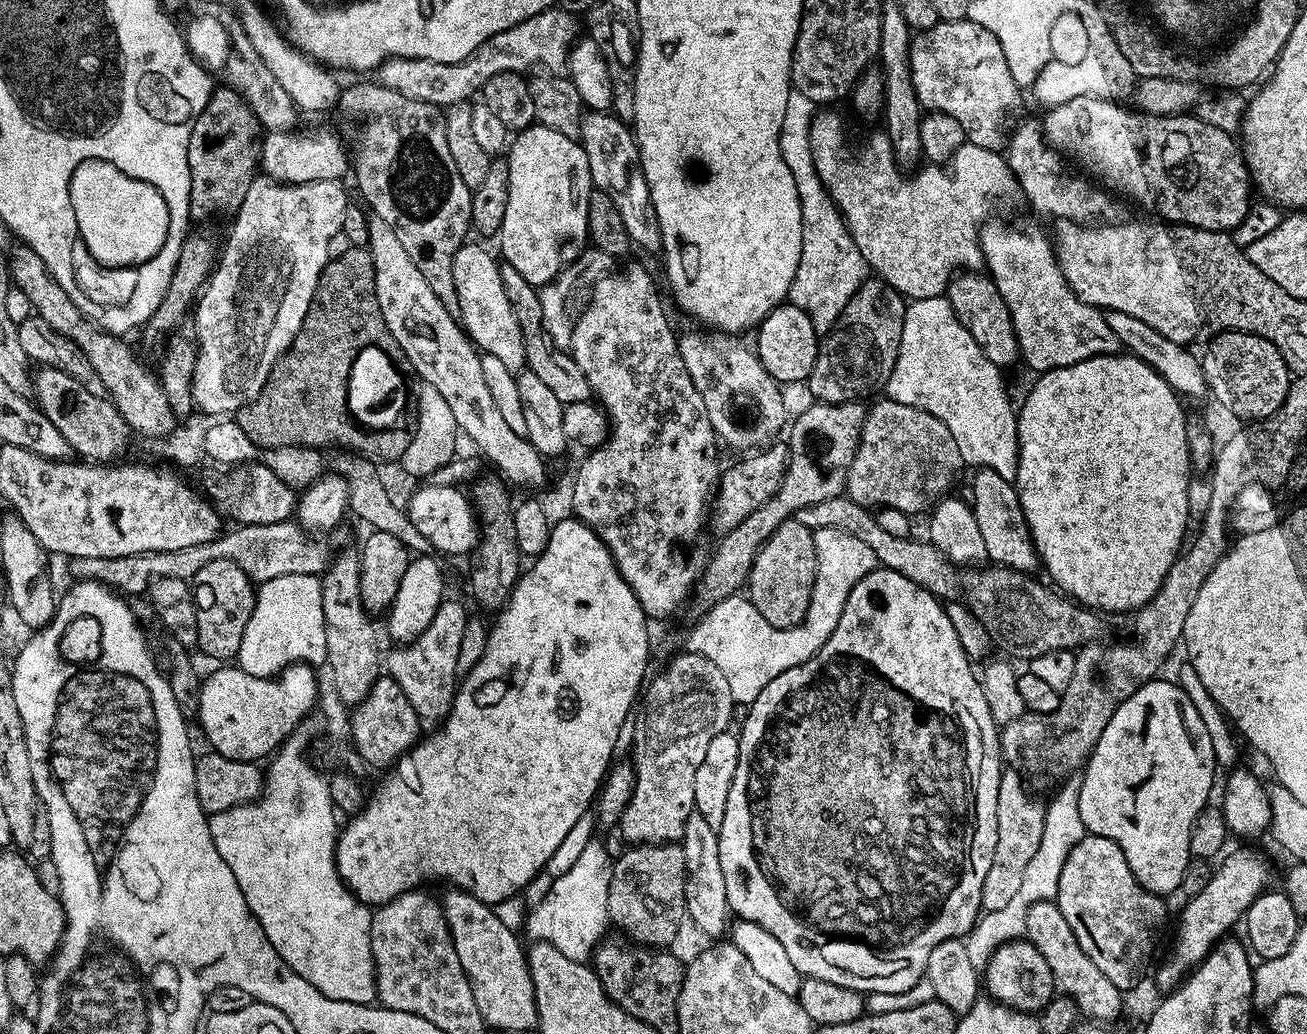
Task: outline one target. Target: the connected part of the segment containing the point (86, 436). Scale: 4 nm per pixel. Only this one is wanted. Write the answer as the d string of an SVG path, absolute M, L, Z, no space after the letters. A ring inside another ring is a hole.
M37 367L32 378L32 396L36 407L42 414L46 414L46 418L50 418L50 422L54 422L55 428L62 433L62 438L66 438L73 453L85 461L119 461L119 456L127 450L128 443L134 440L132 429L124 421L122 414L118 414L111 400L90 394L90 390L82 386L82 382L62 370Z

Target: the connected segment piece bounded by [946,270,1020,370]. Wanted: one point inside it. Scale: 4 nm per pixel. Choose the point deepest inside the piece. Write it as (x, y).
(976, 303)

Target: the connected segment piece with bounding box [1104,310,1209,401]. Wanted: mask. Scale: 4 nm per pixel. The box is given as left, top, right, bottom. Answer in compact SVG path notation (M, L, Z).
M1122 310L1105 311L1104 321L1106 326L1110 326L1114 338L1118 338L1121 349L1127 350L1131 355L1149 364L1175 390L1177 396L1188 401L1200 400L1203 396L1205 398L1209 395L1201 357L1197 353L1192 353L1195 351L1191 347L1170 342L1170 338L1166 338L1166 334L1158 334L1154 326L1146 326L1146 322L1141 322L1139 318L1130 318L1130 314L1122 314Z

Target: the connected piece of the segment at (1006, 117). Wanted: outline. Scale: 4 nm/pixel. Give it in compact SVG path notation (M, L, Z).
M967 18L946 20L934 25L930 30L919 33L913 39L909 54L912 85L920 99L921 109L929 113L941 112L950 114L950 118L958 118L967 143L974 146L1000 150L1007 145L1010 129L1018 120L1016 111L1020 108L1022 89L1014 82L1014 74L1010 74L1010 66L1006 66L1006 54L1002 54L1002 46L998 38L990 34L990 30L978 26Z

